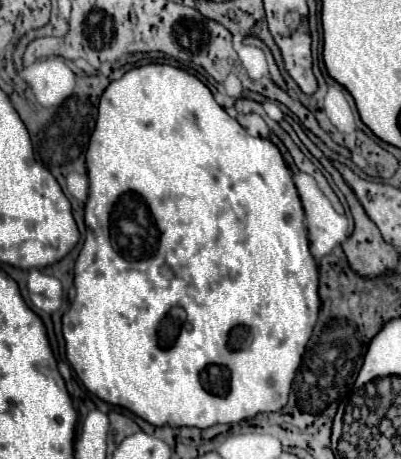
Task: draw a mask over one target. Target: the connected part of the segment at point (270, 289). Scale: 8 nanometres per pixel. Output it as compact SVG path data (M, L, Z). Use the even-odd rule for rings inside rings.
M151 63L151 65L143 65L143 67L137 67L137 69L131 69L127 71L121 79L113 81L103 97L101 97L101 103L99 103L99 117L97 117L97 125L95 125L95 131L91 133L91 141L89 141L89 149L87 149L87 175L89 175L89 199L85 203L85 227L87 227L87 235L85 235L85 243L83 243L83 249L75 261L75 299L71 303L71 307L67 309L67 313L63 315L61 323L61 331L63 331L63 339L65 339L65 355L67 355L67 361L71 363L71 367L75 369L77 377L83 381L85 389L93 395L97 395L99 399L103 399L105 403L111 403L111 405L117 405L117 407L125 407L129 409L131 413L135 413L137 417L145 419L147 423L155 425L155 427L163 427L163 425L169 425L169 427L197 427L197 429L207 429L207 427L213 427L213 425L219 425L219 423L239 423L247 417L255 417L257 413L273 413L273 411L279 411L285 407L287 403L287 395L291 391L291 383L295 379L295 373L299 369L299 363L301 363L301 357L305 353L305 345L313 333L313 327L315 327L315 321L317 321L317 313L319 313L319 307L321 307L321 299L319 299L319 273L317 273L317 263L315 259L311 257L309 253L309 241L307 241L307 229L305 229L305 215L303 215L303 207L301 207L301 201L299 201L299 195L297 195L297 189L293 185L293 179L291 179L291 173L289 169L285 167L285 161L279 153L279 149L269 141L269 139L261 139L261 137L251 137L239 123L237 119L229 117L225 113L223 107L217 105L217 101L213 99L211 91L193 75L177 69L177 67L171 67L171 65L157 65L157 63ZM173 307L181 307L185 309L187 313L187 319L181 327L181 333L175 341L173 347L169 349L161 349L159 347L159 341L157 341L157 325L167 317L167 313L173 309ZM235 327L247 327L251 331L251 335L247 335L247 343L239 343L239 337L233 337L233 329ZM207 365L225 365L229 371L231 371L231 389L225 397L225 401L205 401L205 389L201 387L199 383L199 371Z

